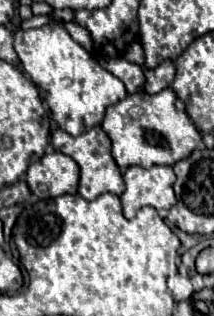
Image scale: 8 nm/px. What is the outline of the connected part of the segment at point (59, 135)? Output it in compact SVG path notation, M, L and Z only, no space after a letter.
M94 126L92 130L80 134L80 136L70 136L68 132L56 128L52 130L52 146L54 150L68 154L70 158L74 158L80 166L80 190L78 194L86 200L94 200L104 192L112 192L116 196L120 196L124 192L124 180L122 180L122 172L118 170L112 154L110 154L110 138L106 136L106 132L100 126Z

